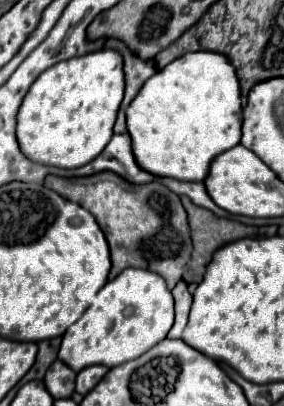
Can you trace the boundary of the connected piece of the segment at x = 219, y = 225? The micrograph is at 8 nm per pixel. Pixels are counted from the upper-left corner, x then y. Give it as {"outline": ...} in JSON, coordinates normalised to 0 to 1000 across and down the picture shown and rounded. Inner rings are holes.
{"outline":[[[648,480],[634,485],[634,495],[662,525],[662,559],[669,559],[669,579],[676,579],[676,599],[683,599],[676,638],[648,667],[655,697],[711,692],[718,663],[725,663],[732,643],[746,638],[746,623],[761,613],[775,613],[782,603],[838,594],[852,584],[915,579],[908,559],[873,559],[838,544],[761,534],[746,520],[725,520],[725,515],[669,500],[669,490],[655,490]]]}

